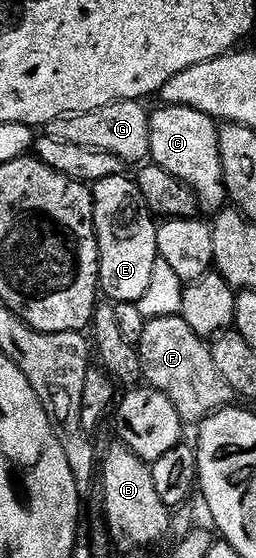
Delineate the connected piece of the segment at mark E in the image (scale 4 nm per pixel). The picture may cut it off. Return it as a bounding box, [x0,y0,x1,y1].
[95,176,159,303]

